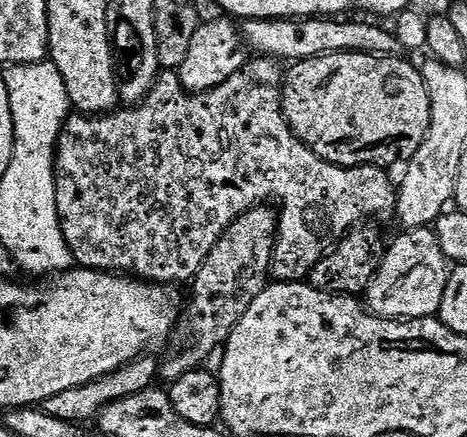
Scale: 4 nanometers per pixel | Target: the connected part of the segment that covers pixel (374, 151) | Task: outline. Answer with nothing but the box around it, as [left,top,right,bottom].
[281,52,431,169]

